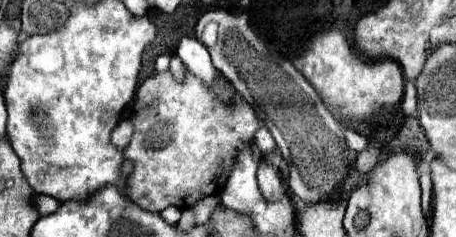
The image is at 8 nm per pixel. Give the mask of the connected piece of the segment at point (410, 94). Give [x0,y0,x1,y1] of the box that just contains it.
[402,81,416,117]

